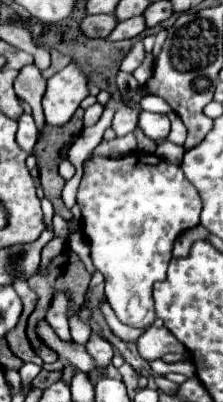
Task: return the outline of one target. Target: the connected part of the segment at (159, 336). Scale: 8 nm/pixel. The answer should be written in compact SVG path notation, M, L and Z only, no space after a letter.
M152 325L148 331L144 331L144 335L136 341L136 347L140 357L146 361L160 359L166 353L186 351L186 347L166 327L158 327L158 325Z

